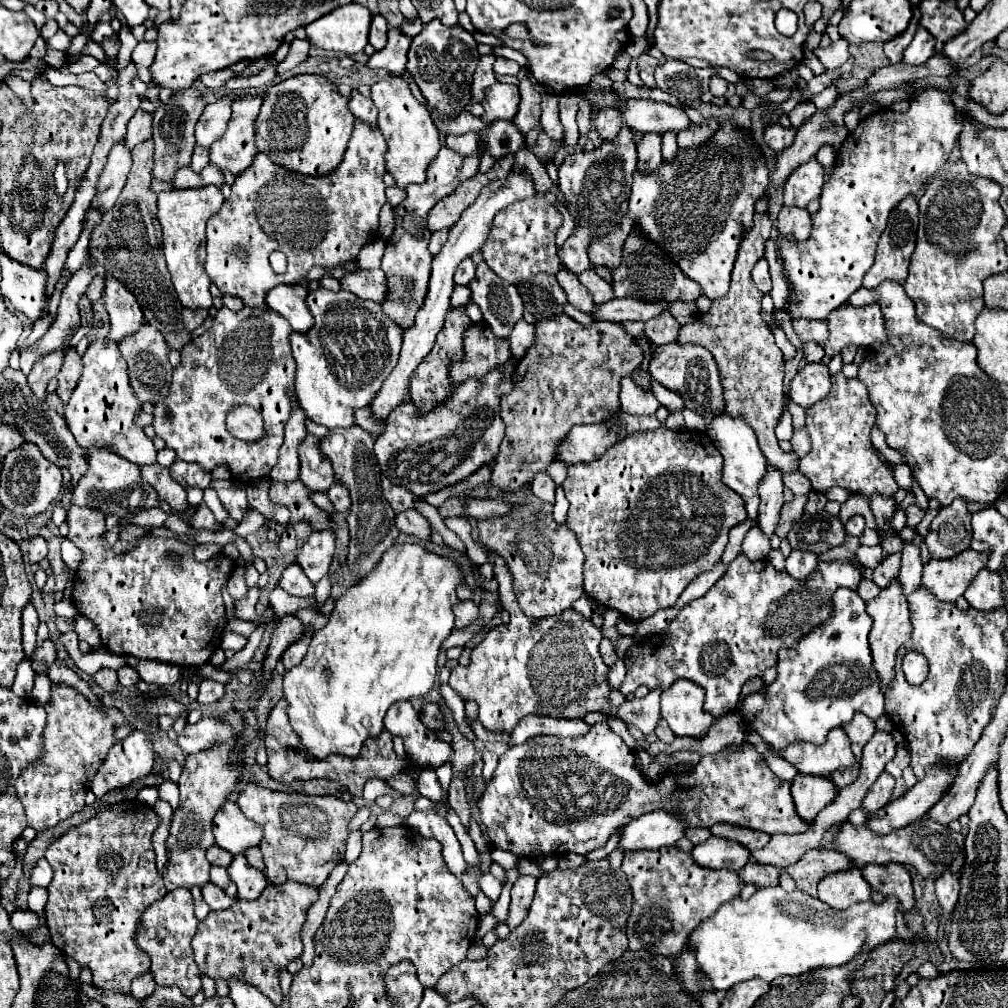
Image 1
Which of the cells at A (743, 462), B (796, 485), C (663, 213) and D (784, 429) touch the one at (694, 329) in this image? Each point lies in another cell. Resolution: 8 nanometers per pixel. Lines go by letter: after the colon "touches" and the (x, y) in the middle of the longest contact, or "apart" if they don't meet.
A: touches (754, 433)
B: touches (789, 471)
C: touches (735, 259)
D: touches (776, 425)

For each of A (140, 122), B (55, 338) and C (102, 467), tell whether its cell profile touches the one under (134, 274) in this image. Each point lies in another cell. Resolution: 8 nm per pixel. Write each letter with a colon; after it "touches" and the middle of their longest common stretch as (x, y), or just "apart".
A: touches (141, 142)
B: touches (102, 267)
C: apart

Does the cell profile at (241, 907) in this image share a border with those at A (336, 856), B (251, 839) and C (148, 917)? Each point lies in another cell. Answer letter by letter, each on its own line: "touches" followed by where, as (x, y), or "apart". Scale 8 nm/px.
A: touches (298, 883)
B: apart
C: touches (192, 948)

